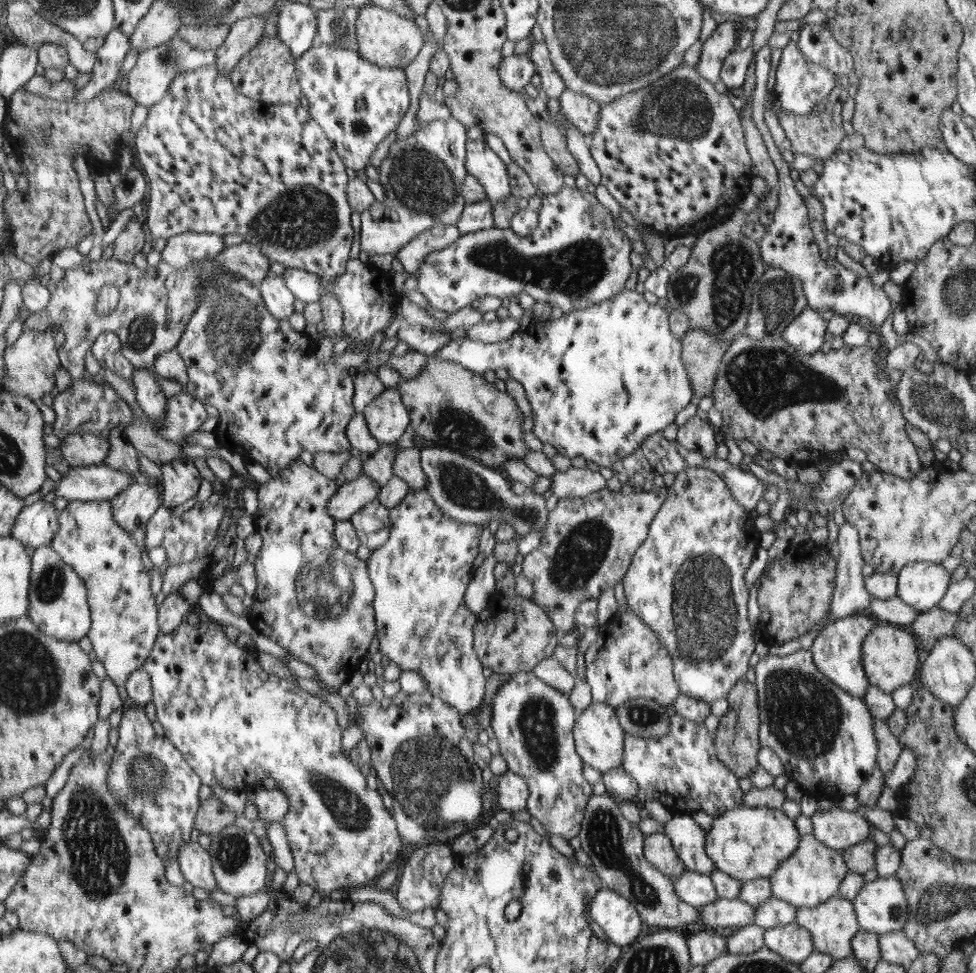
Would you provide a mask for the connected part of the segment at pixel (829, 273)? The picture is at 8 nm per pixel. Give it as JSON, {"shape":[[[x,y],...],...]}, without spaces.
{"shape":[[[766,44],[762,46],[755,55],[756,64],[756,88],[752,100],[752,118],[763,137],[770,159],[777,168],[779,174],[779,194],[778,206],[773,214],[773,222],[767,232],[760,240],[760,254],[764,261],[765,268],[783,268],[793,277],[798,277],[803,282],[807,306],[823,314],[826,310],[832,309],[836,315],[845,316],[852,321],[860,318],[867,318],[874,325],[882,325],[886,318],[893,312],[892,303],[888,296],[878,285],[875,285],[869,277],[859,276],[858,273],[850,271],[835,262],[825,263],[820,259],[820,251],[812,229],[810,229],[807,207],[808,203],[800,196],[794,187],[794,180],[790,177],[788,156],[780,153],[774,144],[771,133],[764,121],[764,112],[767,97],[768,74],[771,70],[771,51],[772,48]]]}

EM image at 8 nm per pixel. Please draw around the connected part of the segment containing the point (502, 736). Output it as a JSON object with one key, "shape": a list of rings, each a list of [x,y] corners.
{"shape":[[[518,672],[498,688],[492,701],[491,726],[508,770],[525,778],[531,790],[527,812],[548,833],[570,840],[578,837],[592,786],[582,776],[582,760],[574,750],[575,707],[569,694],[548,686],[531,672]]]}

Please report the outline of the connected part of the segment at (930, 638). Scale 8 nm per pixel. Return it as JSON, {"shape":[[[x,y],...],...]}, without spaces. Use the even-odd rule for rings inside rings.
{"shape":[[[942,608],[921,612],[912,623],[912,632],[919,648],[930,650],[939,639],[954,633],[959,613],[946,612]]]}

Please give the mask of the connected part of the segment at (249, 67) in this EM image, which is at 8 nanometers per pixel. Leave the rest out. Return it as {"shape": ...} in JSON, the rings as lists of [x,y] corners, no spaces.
{"shape":[[[263,33],[261,41],[249,50],[241,58],[241,61],[230,72],[230,79],[240,94],[246,95],[247,98],[255,99],[260,103],[268,105],[299,105],[302,92],[300,92],[300,84],[296,80],[296,72],[294,72],[294,58],[290,54],[290,48],[280,39],[276,37],[266,37]]]}

